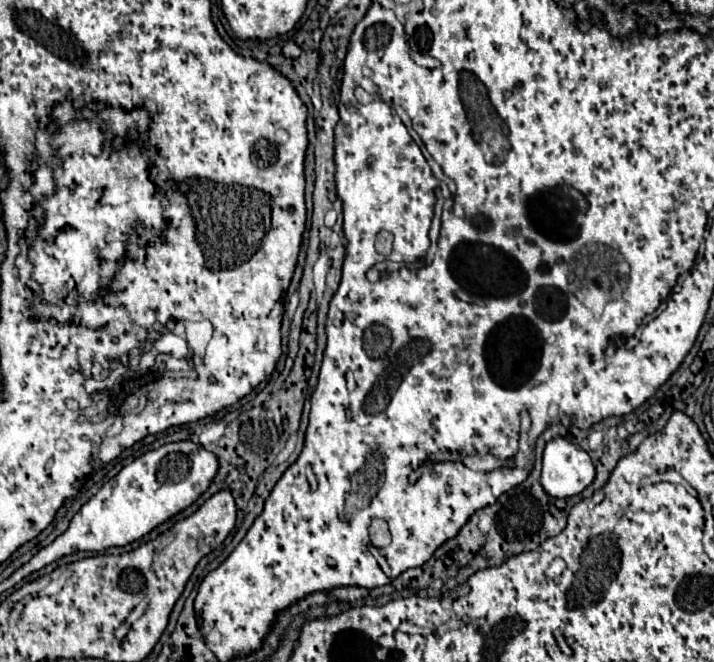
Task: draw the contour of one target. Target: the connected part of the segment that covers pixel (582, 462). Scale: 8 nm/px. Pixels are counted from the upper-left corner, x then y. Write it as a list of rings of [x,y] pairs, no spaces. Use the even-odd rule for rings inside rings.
[[[562,436],[546,442],[542,460],[542,488],[550,496],[576,496],[594,482],[594,474],[594,464],[586,450]]]

